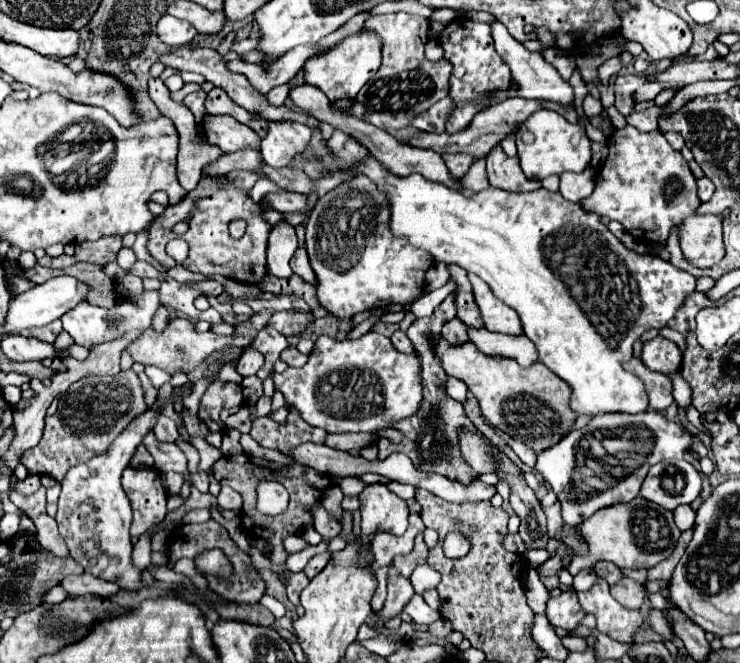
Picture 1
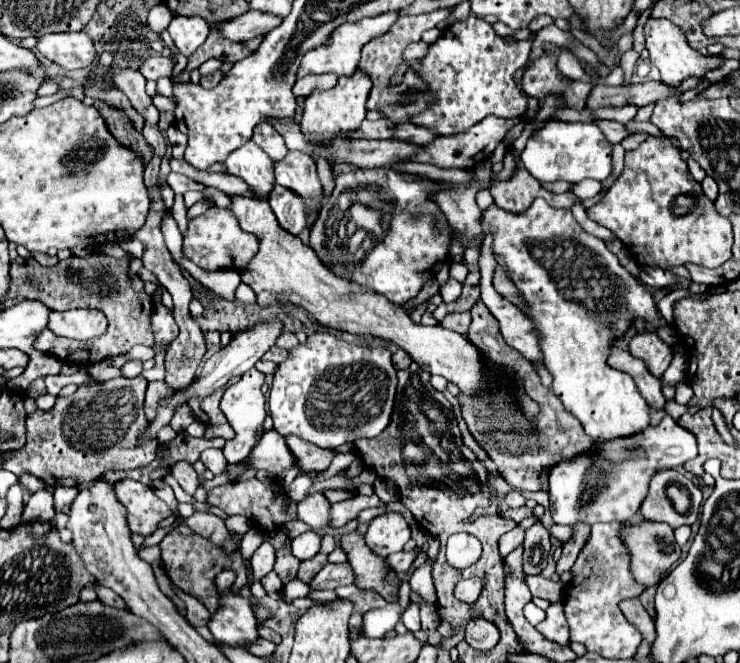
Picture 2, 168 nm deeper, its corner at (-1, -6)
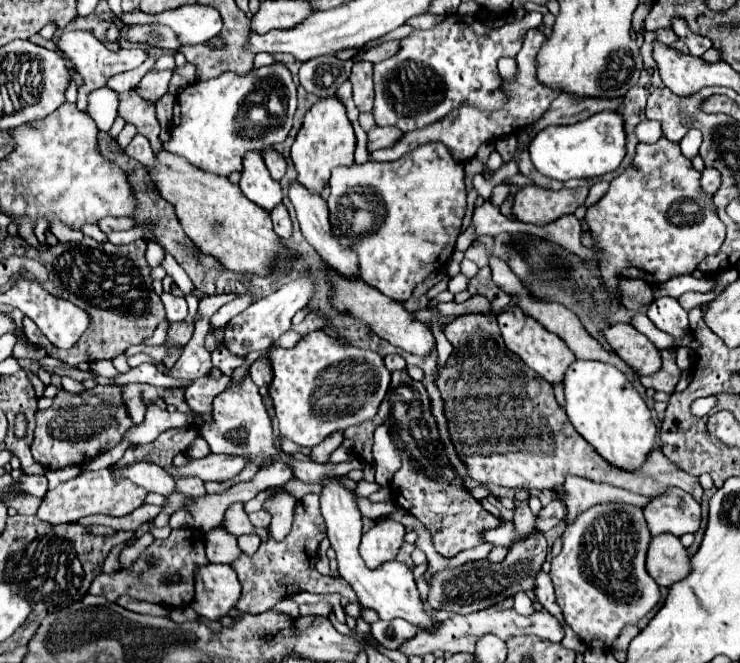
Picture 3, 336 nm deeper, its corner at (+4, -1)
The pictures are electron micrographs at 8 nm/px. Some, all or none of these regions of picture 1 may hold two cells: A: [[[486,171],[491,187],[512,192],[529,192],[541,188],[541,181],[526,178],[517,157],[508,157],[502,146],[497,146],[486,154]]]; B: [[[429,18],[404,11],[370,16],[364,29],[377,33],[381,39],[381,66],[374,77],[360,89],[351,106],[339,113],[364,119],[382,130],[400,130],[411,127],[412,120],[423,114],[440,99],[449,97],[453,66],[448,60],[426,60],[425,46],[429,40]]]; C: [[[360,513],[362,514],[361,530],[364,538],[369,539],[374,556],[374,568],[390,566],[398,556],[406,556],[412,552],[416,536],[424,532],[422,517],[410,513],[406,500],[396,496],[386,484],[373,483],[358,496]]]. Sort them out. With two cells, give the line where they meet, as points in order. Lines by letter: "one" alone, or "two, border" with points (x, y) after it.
A: one
B: one
C: two, border (411, 513), (408, 516), (408, 525), (402, 534), (378, 530), (369, 539)

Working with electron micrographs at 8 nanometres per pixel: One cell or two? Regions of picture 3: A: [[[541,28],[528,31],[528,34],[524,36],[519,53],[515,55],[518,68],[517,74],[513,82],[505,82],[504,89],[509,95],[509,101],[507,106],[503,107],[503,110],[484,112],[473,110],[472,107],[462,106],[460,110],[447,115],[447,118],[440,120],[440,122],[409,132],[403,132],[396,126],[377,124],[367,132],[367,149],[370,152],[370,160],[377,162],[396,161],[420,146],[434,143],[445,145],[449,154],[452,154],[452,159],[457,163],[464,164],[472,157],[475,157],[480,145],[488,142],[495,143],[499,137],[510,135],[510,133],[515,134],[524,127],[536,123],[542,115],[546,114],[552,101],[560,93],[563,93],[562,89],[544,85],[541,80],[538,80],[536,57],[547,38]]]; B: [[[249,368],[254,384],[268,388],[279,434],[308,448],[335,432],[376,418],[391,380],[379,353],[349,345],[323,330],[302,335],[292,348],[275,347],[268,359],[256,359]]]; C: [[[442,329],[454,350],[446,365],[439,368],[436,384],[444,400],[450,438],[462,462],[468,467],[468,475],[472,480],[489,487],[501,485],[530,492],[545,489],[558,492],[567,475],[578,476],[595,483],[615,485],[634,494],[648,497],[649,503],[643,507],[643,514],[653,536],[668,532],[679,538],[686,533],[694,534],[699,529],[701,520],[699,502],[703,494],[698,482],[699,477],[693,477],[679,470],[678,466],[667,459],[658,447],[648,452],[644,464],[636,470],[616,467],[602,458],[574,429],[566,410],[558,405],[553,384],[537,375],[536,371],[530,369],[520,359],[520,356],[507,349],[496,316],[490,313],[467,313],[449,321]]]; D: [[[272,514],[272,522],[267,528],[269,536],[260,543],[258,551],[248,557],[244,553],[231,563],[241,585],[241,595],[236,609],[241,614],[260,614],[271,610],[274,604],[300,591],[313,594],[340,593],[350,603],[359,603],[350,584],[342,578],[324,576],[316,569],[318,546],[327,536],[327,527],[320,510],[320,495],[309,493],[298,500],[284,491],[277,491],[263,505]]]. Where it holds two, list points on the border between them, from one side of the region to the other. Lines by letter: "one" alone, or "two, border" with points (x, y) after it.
A: two, border (404, 132), (402, 137), (391, 146), (378, 148), (370, 152)
B: two, border (268, 359), (272, 378), (267, 387)
C: two, border (648, 497), (663, 492), (668, 486), (677, 486), (699, 501)
D: two, border (297, 501), (293, 510), (291, 528), (285, 536), (280, 540), (268, 536)

